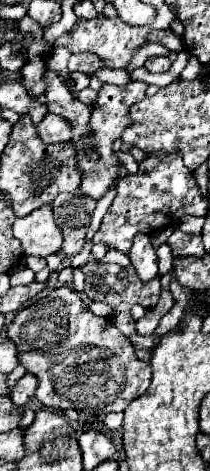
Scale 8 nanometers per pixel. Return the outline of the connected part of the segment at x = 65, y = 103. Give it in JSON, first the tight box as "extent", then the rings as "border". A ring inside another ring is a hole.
{"extent":[43,71,91,147],"border":[[[45,71],[43,77],[49,83],[49,87],[45,91],[49,113],[61,115],[73,125],[73,141],[71,141],[71,145],[77,147],[77,143],[81,141],[83,131],[89,125],[91,113],[87,111],[87,105],[83,105],[77,97],[71,97],[71,91],[67,89],[67,85],[53,71]]]}

